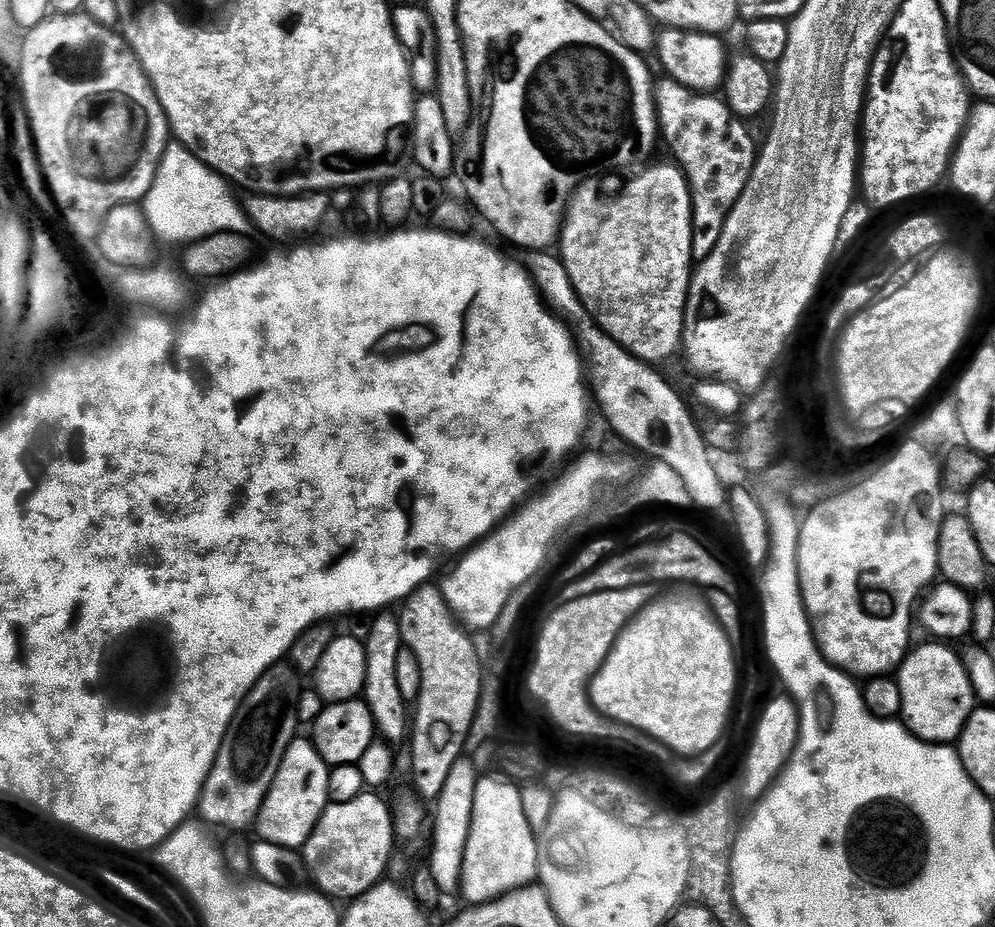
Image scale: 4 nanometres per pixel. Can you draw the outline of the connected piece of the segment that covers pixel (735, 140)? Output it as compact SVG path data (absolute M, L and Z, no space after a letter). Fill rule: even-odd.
M671 78L663 79L657 79L654 84L658 132L663 139L665 136L672 143L672 152L676 155L675 163L683 170L684 177L688 180L688 189L692 191L692 258L699 262L710 258L714 246L718 246L718 238L722 238L726 218L738 202L742 190L746 190L746 182L752 176L758 144L757 141L752 141L752 136L744 125L747 123L729 110L727 100L712 92L696 92Z

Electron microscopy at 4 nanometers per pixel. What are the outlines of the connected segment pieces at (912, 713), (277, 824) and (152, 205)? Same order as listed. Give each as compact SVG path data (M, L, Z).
M927 642L928 644L924 644L921 648L913 647L911 651L909 651L908 655L905 656L903 664L900 665L898 669L898 679L900 682L900 689L902 690L902 720L906 725L909 732L912 735L919 738L919 740L925 740L927 744L943 744L945 746L951 745L953 742L959 741L960 735L962 734L962 730L966 726L966 722L970 718L970 714L976 711L978 707L978 701L976 699L976 692L972 688L972 679L968 677L968 670L963 659L960 660L956 657L955 647L949 646L944 642Z
M308 738L292 740L256 819L254 828L260 831L259 839L276 847L303 849L310 834L314 834L314 826L318 826L322 814L328 809L329 790L330 766L322 754L318 754L316 745Z
M179 142L169 143L162 154L154 182L147 185L148 197L142 204L151 235L156 238L161 236L172 244L187 246L223 232L251 233L254 225L244 212L243 203L232 197L231 190L229 181L219 172L207 168L196 153Z

